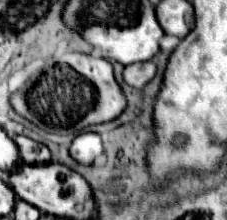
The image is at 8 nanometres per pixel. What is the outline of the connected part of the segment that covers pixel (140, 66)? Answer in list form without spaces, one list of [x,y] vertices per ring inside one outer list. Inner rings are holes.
[[[141,61],[141,63],[133,63],[127,65],[123,71],[123,77],[129,85],[133,87],[145,87],[157,73],[157,63],[155,61]]]

